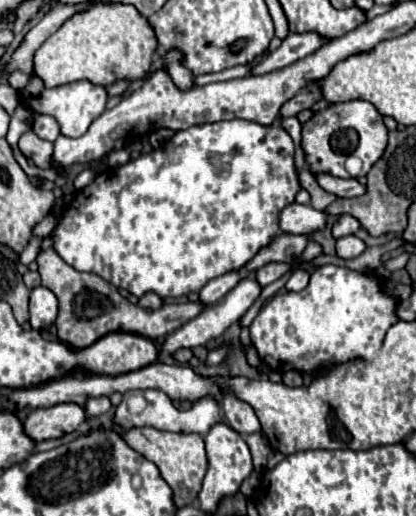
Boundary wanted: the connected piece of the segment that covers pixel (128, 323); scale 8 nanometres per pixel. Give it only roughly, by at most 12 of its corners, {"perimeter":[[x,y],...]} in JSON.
{"perimeter":[[39,251],[43,287],[59,299],[57,337],[85,349],[113,331],[161,339],[205,307],[157,311],[99,275]]}

